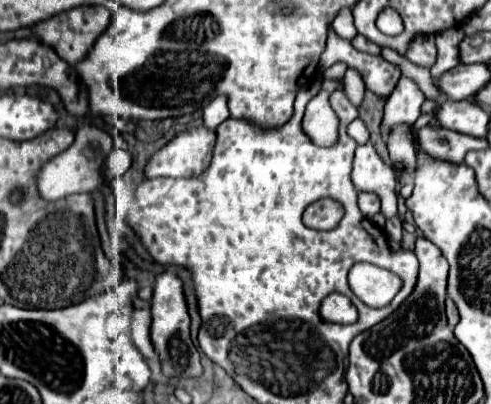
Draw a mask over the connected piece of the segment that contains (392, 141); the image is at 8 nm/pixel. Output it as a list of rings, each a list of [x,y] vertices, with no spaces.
[[[407,123],[395,125],[387,139],[387,149],[393,163],[403,163],[405,173],[413,173],[415,167],[415,147],[413,147],[413,127]]]

